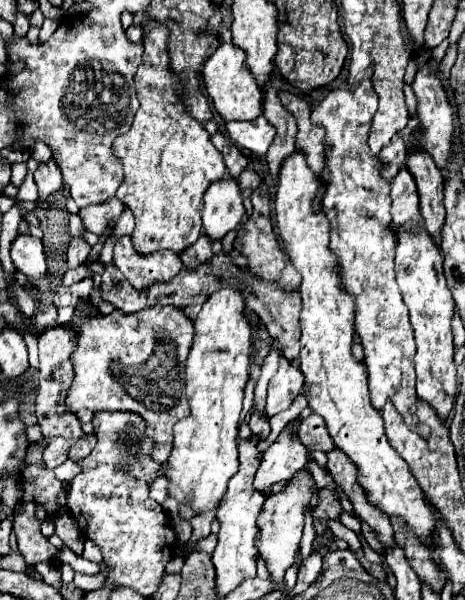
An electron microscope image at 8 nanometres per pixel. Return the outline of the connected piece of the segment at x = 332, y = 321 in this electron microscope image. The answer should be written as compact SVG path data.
M294 152L284 160L278 174L274 212L278 236L284 244L284 250L302 276L298 286L302 298L302 394L306 396L310 410L324 418L328 434L332 436L336 448L342 450L356 466L356 480L362 486L368 502L386 516L400 516L404 524L412 528L412 532L418 536L420 544L424 544L426 548L434 548L434 514L430 512L418 482L410 474L408 464L388 444L382 416L372 408L368 398L366 368L352 356L354 300L340 288L340 278L336 274L336 258L328 248L330 222L322 210L312 210L312 200L320 188L324 190L324 182L318 180L316 174L306 166L306 158L302 152Z

